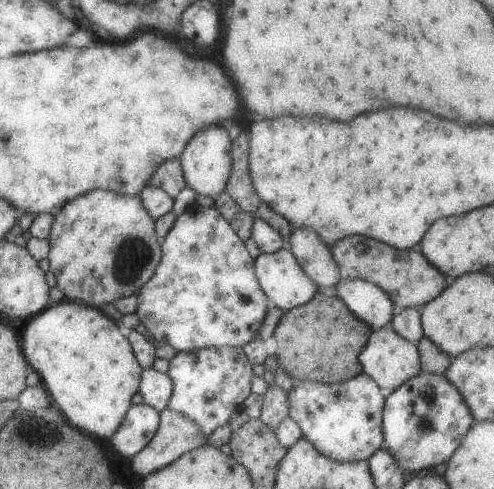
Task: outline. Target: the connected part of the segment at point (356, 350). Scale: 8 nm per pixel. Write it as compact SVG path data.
M318 292L302 306L287 310L276 325L273 338L277 342L276 356L279 366L298 382L314 381L319 383L341 383L363 372L359 361L361 350L367 345L372 328L359 318L334 293Z

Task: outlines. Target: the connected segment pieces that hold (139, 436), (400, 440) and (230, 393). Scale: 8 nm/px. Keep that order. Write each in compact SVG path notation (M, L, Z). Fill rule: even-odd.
M146 403L132 405L118 430L109 438L120 454L133 457L154 438L159 427L160 413Z
M421 372L385 398L382 448L390 451L404 471L433 471L438 464L450 460L475 422L464 397L445 374Z
M221 346L192 352L178 351L169 360L167 373L172 379L173 391L167 408L192 419L207 438L219 426L228 423L230 416L252 392L252 366L241 347Z

